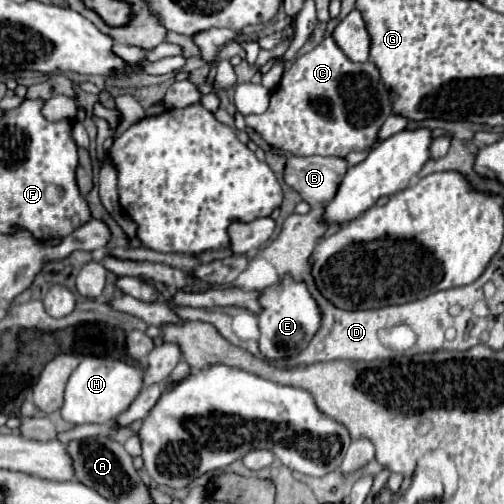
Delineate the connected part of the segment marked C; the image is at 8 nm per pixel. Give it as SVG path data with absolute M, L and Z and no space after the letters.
M326 36L312 52L296 58L282 76L278 88L272 92L270 106L262 114L246 116L246 126L256 130L268 144L288 150L292 156L348 156L350 152L368 150L378 142L378 130L392 114L392 100L388 88L380 80L380 72L372 62L356 64L344 56L332 36Z

